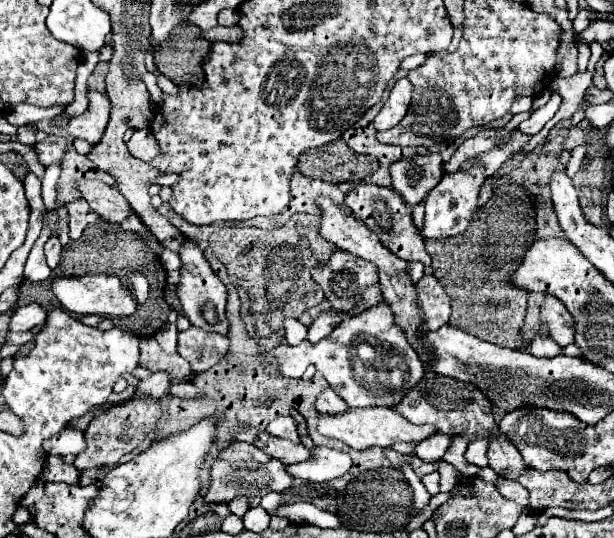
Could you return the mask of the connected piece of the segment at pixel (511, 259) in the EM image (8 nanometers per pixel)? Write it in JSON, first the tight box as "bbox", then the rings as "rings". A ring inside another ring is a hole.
{"bbox":[426,184,536,350],"rings":[[[516,184],[504,186],[494,194],[488,204],[482,208],[482,214],[478,220],[464,230],[464,234],[452,236],[452,238],[440,238],[440,240],[428,240],[426,250],[432,258],[432,268],[436,280],[444,286],[444,290],[450,296],[452,304],[452,316],[450,316],[450,326],[460,328],[468,334],[474,334],[476,338],[482,338],[486,342],[492,342],[500,348],[512,348],[512,350],[526,350],[526,342],[520,338],[520,330],[524,326],[524,316],[526,316],[526,290],[514,288],[508,282],[508,276],[520,266],[526,250],[532,246],[536,232],[536,212],[532,200],[526,196],[526,190]]]}

